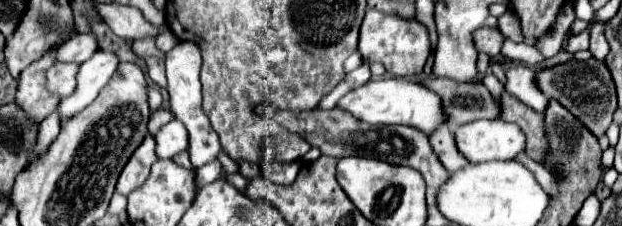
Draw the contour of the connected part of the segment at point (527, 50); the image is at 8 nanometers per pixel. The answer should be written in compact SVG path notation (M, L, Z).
M505 38L505 42L503 42L501 56L509 58L509 60L515 60L515 62L521 62L521 64L527 64L527 66L537 66L545 60L545 56L537 48L533 48L529 44L523 44L523 42L517 44L509 38Z

